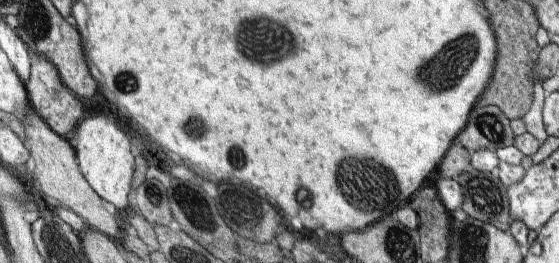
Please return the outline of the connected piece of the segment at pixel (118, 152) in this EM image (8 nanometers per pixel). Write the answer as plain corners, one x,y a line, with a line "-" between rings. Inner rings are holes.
102,116
85,117
80,124
76,124
71,136
76,157
79,160
79,169
87,178
88,184
92,189
103,197
104,200
114,204
120,211
126,210
130,206
130,192
132,192
132,174
134,174
134,156
130,152
130,140
126,138
126,134
114,124
110,122
110,118

